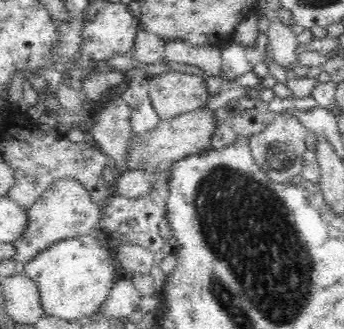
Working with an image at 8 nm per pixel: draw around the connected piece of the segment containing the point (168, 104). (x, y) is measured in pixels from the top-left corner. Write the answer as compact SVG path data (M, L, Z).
M168 70L150 80L150 97L160 118L170 118L204 107L210 92L201 74Z

